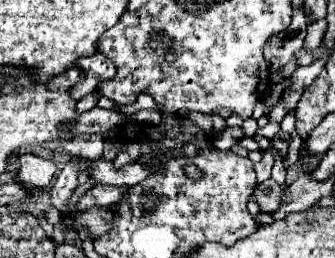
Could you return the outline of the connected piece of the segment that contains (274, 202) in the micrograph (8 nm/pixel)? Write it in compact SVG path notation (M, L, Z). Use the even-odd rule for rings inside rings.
M268 178L262 184L256 184L256 188L252 190L252 198L258 202L262 212L276 212L280 204L284 204L284 192L286 192L284 186Z

